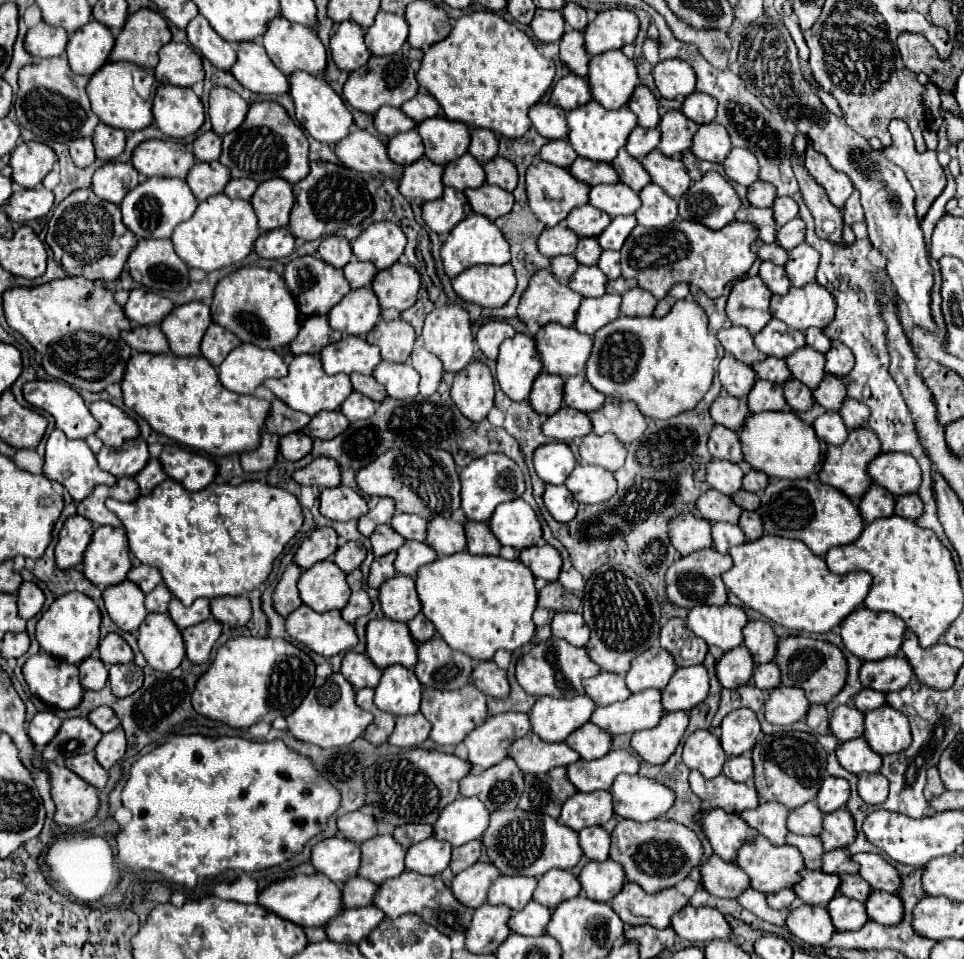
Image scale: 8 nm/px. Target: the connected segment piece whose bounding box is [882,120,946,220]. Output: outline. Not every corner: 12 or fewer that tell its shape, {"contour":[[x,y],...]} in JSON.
{"contour":[[904,120],[882,154],[906,172],[922,220],[946,186],[936,152],[916,152]]}

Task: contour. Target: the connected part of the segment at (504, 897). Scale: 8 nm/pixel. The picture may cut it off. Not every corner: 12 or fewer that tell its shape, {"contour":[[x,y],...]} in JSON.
{"contour":[[500,876],[488,904],[522,910],[536,890],[536,878]]}

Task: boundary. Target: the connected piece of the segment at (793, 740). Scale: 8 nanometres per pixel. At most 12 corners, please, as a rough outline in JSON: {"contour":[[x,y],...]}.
{"contour":[[806,732],[760,734],[760,802],[806,804],[828,776]]}

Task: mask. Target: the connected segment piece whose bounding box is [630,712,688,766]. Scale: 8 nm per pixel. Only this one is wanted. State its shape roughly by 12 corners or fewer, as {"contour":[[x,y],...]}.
{"contour":[[686,712],[664,714],[660,726],[632,734],[630,746],[648,764],[674,754]]}

